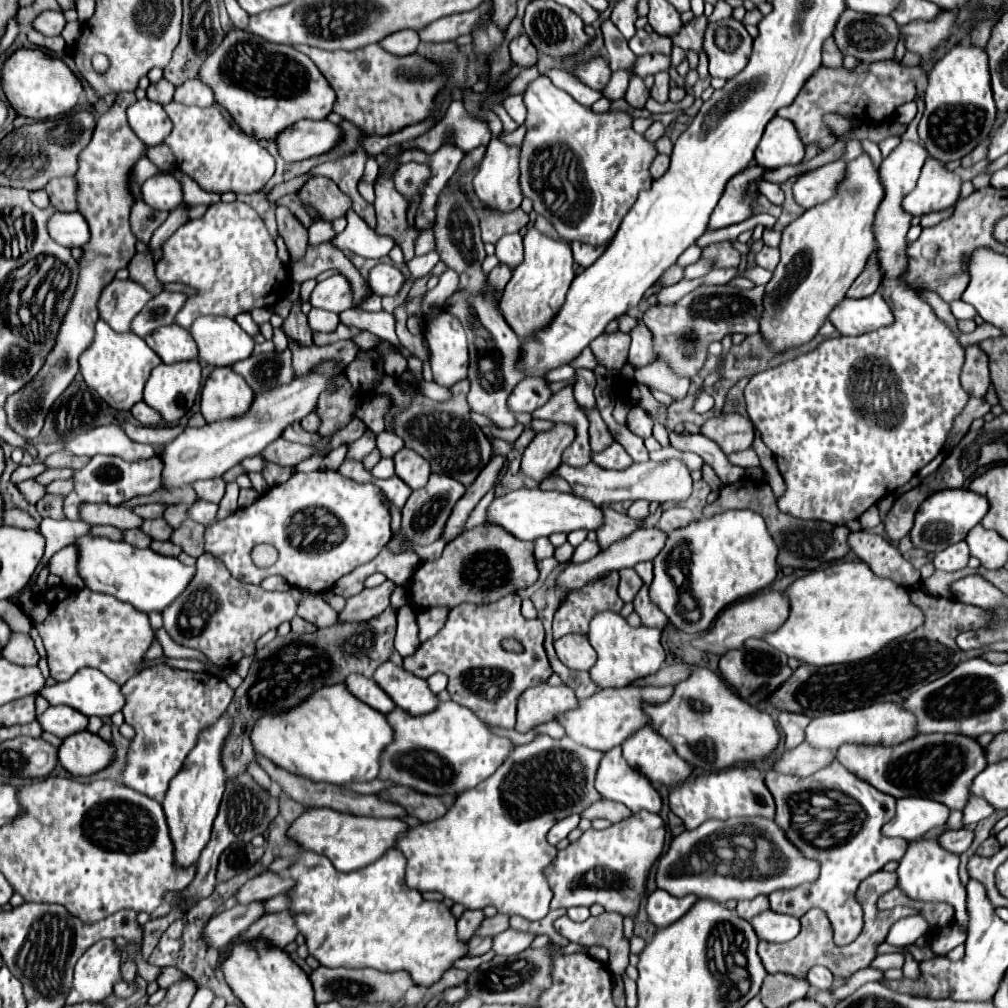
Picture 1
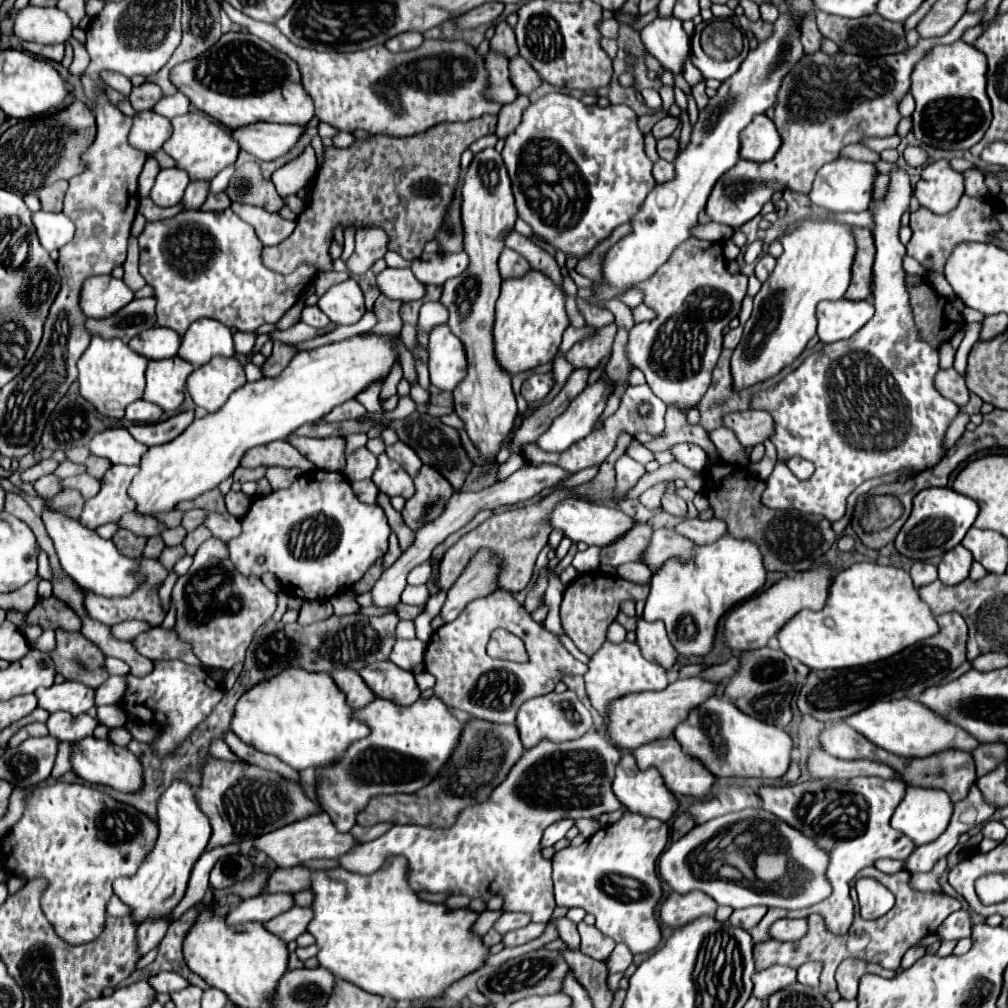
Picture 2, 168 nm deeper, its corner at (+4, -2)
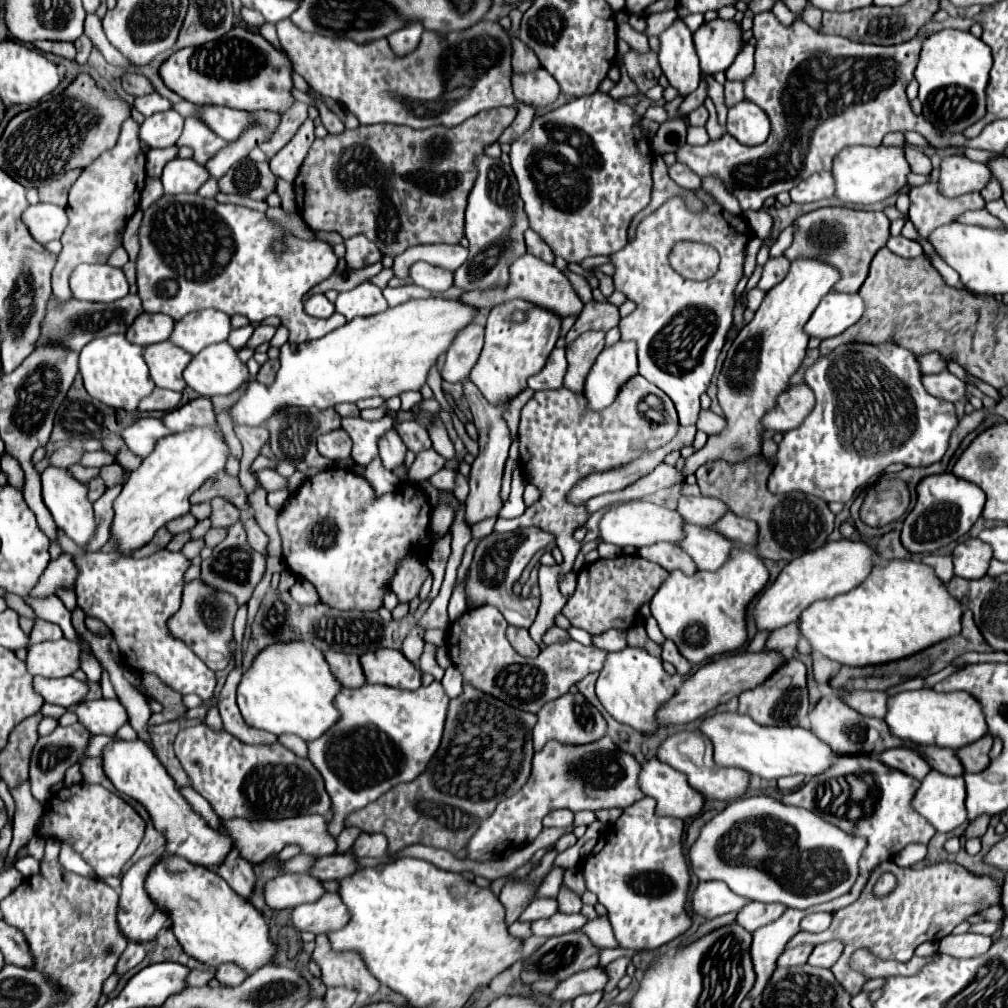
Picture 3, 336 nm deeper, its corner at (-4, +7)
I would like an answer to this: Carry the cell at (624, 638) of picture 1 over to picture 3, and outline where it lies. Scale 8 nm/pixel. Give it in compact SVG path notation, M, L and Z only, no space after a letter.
M624 648L622 652L610 652L606 656L604 668L600 670L598 682L596 682L596 696L606 708L606 712L622 722L628 724L640 732L650 734L656 724L656 710L662 702L672 698L676 688L672 686L670 674L664 670L662 660L648 654L646 648Z

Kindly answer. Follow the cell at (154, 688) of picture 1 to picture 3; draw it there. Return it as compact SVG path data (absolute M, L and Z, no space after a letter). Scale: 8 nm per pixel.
M58 532L58 544L62 552L72 554L78 568L76 596L78 606L86 616L100 618L116 636L124 662L138 672L154 672L162 682L180 694L196 694L200 698L212 698L216 676L208 666L188 648L184 642L168 636L166 620L180 608L182 576L190 566L188 558L180 552L158 550L148 558L130 558L116 552L116 542L109 538L98 552L86 554L70 538Z

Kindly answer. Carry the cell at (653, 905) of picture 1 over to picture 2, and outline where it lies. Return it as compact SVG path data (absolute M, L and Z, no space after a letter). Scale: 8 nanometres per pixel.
M672 893L660 907L660 921L672 929L678 929L684 927L684 923L692 923L702 915L714 915L716 909L718 903L714 903L714 899L710 899L706 893Z

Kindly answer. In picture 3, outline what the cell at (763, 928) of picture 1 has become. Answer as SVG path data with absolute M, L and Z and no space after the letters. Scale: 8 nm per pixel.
M826 912L808 914L806 918L802 918L800 926L806 932L822 932L822 930L826 930L830 926L830 918L832 918L832 914L826 914Z

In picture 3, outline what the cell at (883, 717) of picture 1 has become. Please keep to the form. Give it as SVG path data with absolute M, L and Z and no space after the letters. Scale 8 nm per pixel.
M906 690L888 696L888 712L884 722L888 724L890 734L894 734L896 738L910 740L914 744L932 744L952 750L972 744L988 732L978 702L966 692L940 694L934 690Z

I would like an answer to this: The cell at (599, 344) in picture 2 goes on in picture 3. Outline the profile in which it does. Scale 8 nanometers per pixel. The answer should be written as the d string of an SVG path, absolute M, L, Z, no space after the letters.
M592 300L592 302L588 302L588 304L582 308L576 324L574 324L572 330L566 334L566 344L570 346L570 344L578 338L578 334L584 334L584 332L588 332L588 330L608 332L610 328L616 328L618 322L620 322L618 306L614 306L614 304L610 304L610 302L600 304L600 302Z

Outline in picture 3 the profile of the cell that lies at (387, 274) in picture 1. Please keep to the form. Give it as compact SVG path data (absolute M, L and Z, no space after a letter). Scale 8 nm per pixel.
M416 262L410 266L408 270L408 278L432 292L444 292L454 284L454 274L450 274L448 270L442 270L438 266L426 264L426 262Z

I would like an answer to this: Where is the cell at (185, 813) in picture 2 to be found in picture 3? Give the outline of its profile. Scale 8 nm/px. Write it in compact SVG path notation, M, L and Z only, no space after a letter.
M150 852L144 858L140 858L130 870L124 872L122 876L122 892L120 892L120 912L118 912L118 922L122 926L122 930L126 930L126 936L130 938L130 942L148 942L152 938L156 938L156 934L160 932L160 928L166 924L168 920L168 912L164 908L160 908L150 894L146 892L146 878L150 874L150 870L162 862L162 858L166 856L166 852Z

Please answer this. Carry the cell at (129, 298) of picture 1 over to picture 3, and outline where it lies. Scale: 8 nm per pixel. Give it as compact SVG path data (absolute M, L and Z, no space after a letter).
M82 264L70 278L76 300L114 302L128 294L128 280L120 268L108 264Z

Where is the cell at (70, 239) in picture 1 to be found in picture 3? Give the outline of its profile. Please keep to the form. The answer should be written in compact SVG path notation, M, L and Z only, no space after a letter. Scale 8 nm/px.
M40 202L36 206L30 206L24 212L24 218L26 218L26 226L30 226L30 234L34 234L34 240L40 244L58 240L68 226L66 208L60 208L56 204Z

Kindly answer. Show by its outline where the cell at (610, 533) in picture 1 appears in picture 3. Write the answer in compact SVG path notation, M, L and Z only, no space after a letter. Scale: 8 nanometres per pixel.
M656 542L650 546L642 546L642 548L638 548L638 554L650 562L660 564L668 572L682 568L682 570L686 570L686 574L694 574L694 568L696 568L692 558L670 542Z

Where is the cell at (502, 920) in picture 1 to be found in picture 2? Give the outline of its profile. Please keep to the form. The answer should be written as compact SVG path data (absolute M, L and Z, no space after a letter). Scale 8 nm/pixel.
M504 913L504 915L496 921L494 929L504 935L504 933L508 933L508 931L526 927L530 921L532 921L532 919L530 919L530 915L526 915L526 913Z

